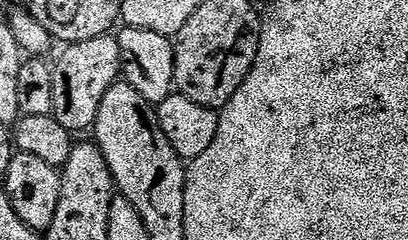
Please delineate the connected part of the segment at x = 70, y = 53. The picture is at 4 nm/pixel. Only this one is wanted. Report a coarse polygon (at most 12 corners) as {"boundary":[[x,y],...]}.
{"boundary":[[119,39],[72,42],[53,62],[53,116],[90,131],[121,78]]}

